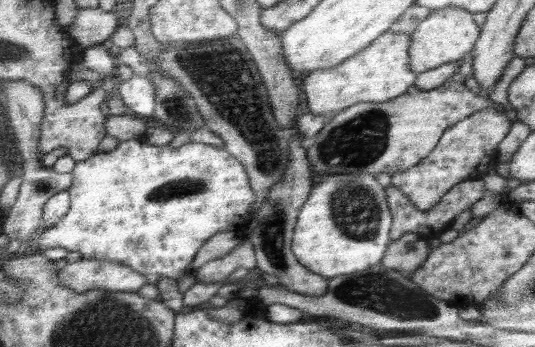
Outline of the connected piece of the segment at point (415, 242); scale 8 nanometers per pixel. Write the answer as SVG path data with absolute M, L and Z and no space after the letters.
M408 232L396 241L391 241L387 255L381 265L402 272L404 276L412 277L414 271L426 262L429 254L429 240L420 238L416 232Z

